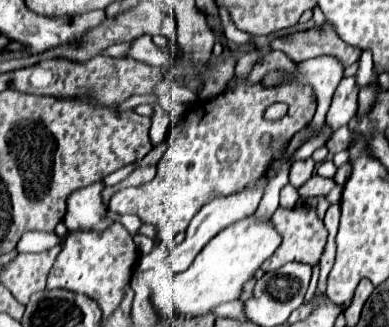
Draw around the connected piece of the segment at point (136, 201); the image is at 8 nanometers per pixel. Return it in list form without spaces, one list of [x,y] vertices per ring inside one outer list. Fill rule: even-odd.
[[[248,52],[240,56],[234,72],[236,84],[230,92],[208,100],[196,100],[184,116],[174,120],[166,136],[168,148],[156,166],[156,178],[138,188],[118,190],[108,208],[116,214],[134,214],[144,224],[154,224],[156,230],[178,224],[176,235],[188,228],[198,208],[210,200],[250,188],[250,184],[266,172],[266,164],[290,142],[290,136],[312,120],[316,108],[314,92],[310,92],[306,84],[274,84],[274,88],[264,88],[248,80],[252,66],[258,64],[264,54],[266,52]],[[276,102],[288,104],[288,114],[270,122],[264,118],[264,110]],[[206,160],[210,160],[210,164]]]

